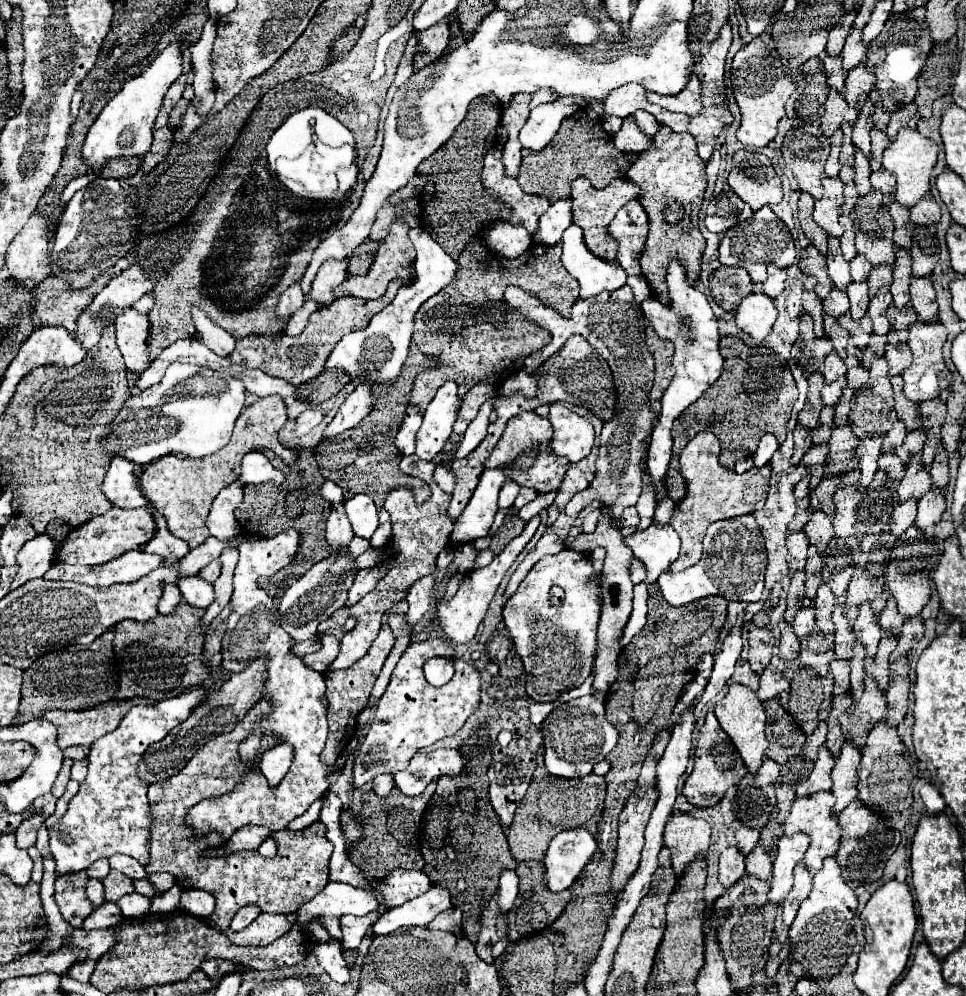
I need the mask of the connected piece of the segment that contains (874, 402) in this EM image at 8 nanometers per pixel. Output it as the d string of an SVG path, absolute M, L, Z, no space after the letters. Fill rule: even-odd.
M875 358L869 374L869 382L855 390L851 400L849 426L857 438L885 436L885 432L889 432L897 420L891 382L887 376L887 362L883 358Z

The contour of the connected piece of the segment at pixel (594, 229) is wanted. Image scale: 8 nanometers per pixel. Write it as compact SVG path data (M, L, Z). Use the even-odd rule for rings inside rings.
M585 178L573 180L573 184L571 184L573 222L583 228L583 232L585 232L585 244L589 244L589 250L593 254L603 256L607 260L615 260L617 242L613 242L613 238L605 234L605 226L609 224L609 220L613 220L613 216L617 214L619 208L623 208L629 200L633 200L637 196L639 196L639 188L633 182L629 182L629 180L613 180L611 188L603 188L603 190L593 188L591 182L585 180Z

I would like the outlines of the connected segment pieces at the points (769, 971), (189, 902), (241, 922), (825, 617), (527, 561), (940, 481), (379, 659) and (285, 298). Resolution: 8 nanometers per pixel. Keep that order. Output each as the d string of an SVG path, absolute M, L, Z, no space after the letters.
M777 940L771 942L771 948L769 948L769 960L767 960L767 966L765 966L765 976L769 980L775 978L777 974L777 968L779 968L779 952L781 952L781 944Z
M183 889L180 897L180 908L193 916L211 916L215 908L215 898L199 889Z
M245 906L245 908L241 908L241 910L235 914L235 918L231 920L231 928L233 928L233 930L243 930L243 928L245 928L249 922L253 922L259 914L261 914L261 912L259 912L257 906Z
M827 584L819 586L817 598L813 600L813 610L815 610L815 618L817 618L817 626L821 632L831 632L833 630L833 622L831 622L831 612L835 608L835 598L829 590Z
M545 532L545 534L541 536L541 540L535 544L535 548L527 552L527 556L523 558L523 562L521 562L521 564L517 566L517 570L511 574L509 584L507 584L507 588L505 588L505 600L509 600L509 598L517 592L519 584L523 582L523 578L527 576L527 572L535 566L535 562L537 562L541 556L545 556L545 554L557 554L557 552L561 552L563 548L565 548L565 546L563 546L563 540L559 540L553 532Z
M939 448L931 468L929 468L929 474L931 474L931 486L933 488L945 488L949 484L949 472L947 472L947 454L943 452L943 448Z
M381 628L377 640L371 644L369 652L357 660L351 668L347 670L337 670L331 674L325 674L325 682L327 682L327 700L329 700L329 708L327 708L327 720L329 720L329 736L327 736L327 744L321 752L321 762L333 766L339 758L339 754L345 750L345 746L349 744L349 740L353 738L355 730L357 730L357 714L359 710L367 704L367 698L371 696L371 688L383 668L383 662L387 658L387 654L393 648L393 634L387 632L387 628Z
M297 282L297 284L293 284L293 286L281 296L281 300L279 300L279 304L277 304L277 318L279 318L279 320L281 320L281 318L289 320L289 318L303 306L303 302L305 302L305 294L301 292L299 282Z

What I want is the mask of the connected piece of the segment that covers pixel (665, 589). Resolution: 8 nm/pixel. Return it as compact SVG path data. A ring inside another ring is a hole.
M751 514L727 518L713 522L707 528L705 540L703 540L703 558L677 574L665 572L657 578L657 584L661 588L663 598L671 606L683 606L697 598L719 594L725 600L743 600L743 602L757 602L763 592L763 574L765 574L765 542L761 540L761 532L757 528L757 522Z

